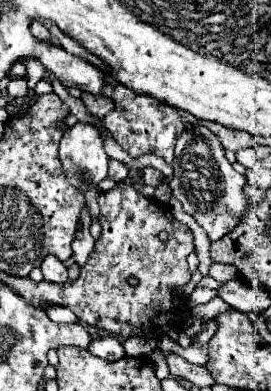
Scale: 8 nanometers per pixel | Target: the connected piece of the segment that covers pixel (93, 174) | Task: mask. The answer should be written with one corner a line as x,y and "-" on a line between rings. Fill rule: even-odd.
76,123
66,129
60,141
60,161
68,181
72,181
82,193
98,187
108,173
104,141
100,133
86,123

